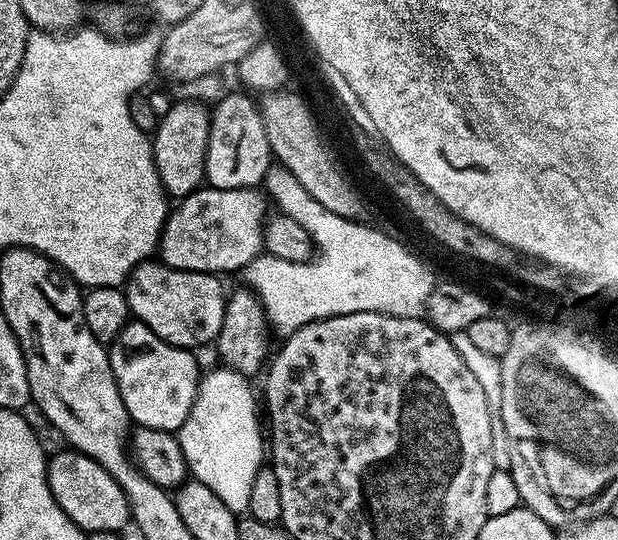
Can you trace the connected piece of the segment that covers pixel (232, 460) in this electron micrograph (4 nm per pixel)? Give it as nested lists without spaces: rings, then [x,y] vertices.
[[[224,364],[218,367],[218,370],[209,370],[206,374],[204,371],[200,375],[197,395],[179,441],[189,474],[207,484],[227,508],[241,516],[249,509],[251,484],[263,465],[263,426],[257,423],[259,402],[253,399],[250,379]]]

